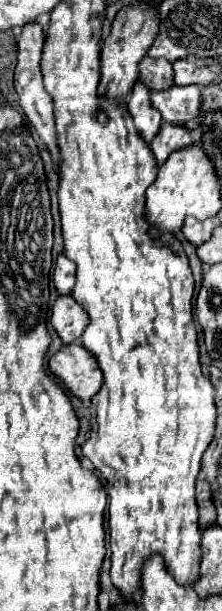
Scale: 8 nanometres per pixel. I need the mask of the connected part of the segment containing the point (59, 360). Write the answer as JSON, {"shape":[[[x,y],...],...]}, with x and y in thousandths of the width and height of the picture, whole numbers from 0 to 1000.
{"shape":[[[279,566],[216,592],[225,609],[288,625],[288,632],[351,651],[414,651],[459,632],[459,606],[378,566]]]}

